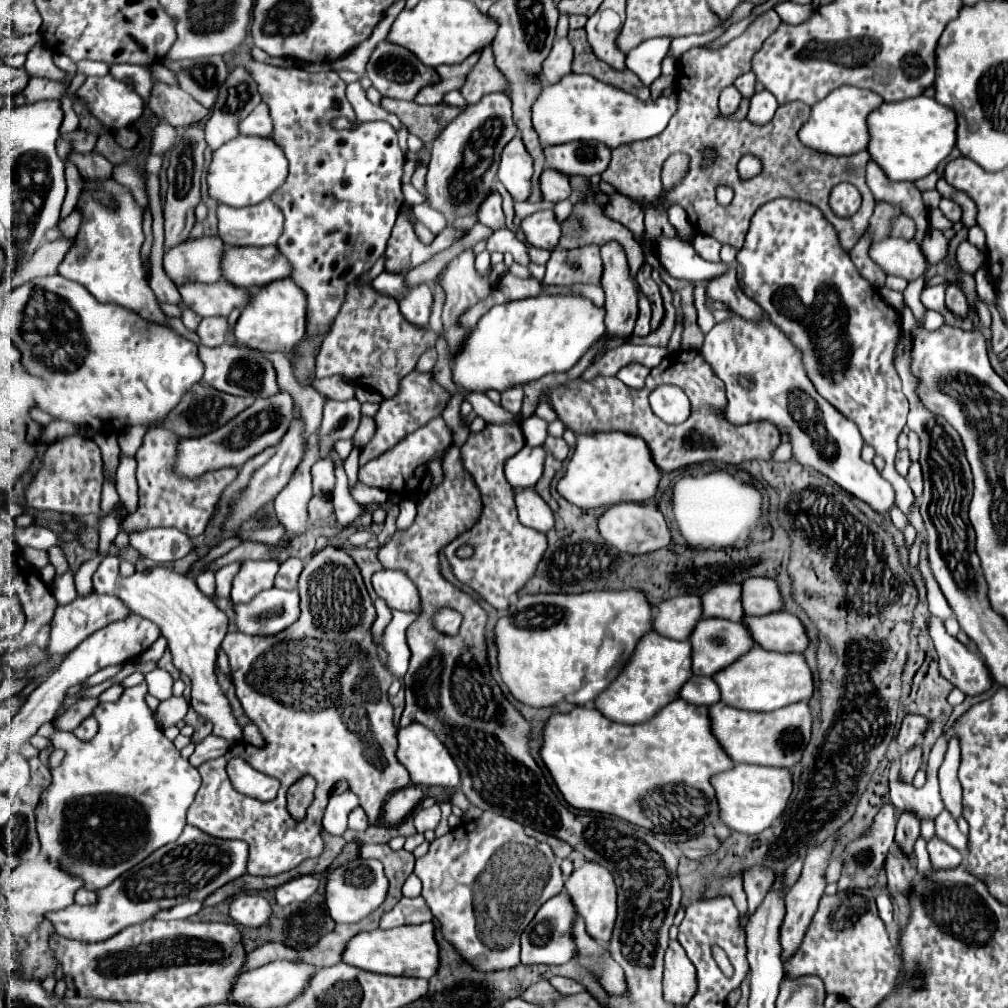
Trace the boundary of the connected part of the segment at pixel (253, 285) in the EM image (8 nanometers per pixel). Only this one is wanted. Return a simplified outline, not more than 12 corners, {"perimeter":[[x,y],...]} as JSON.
{"perimeter":[[226,247],[224,279],[260,289],[292,275],[276,247]]}

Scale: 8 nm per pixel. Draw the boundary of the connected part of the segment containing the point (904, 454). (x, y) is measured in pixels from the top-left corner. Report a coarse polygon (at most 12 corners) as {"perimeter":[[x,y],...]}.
{"perimeter":[[900,449],[896,455],[896,471],[908,473],[910,467],[908,449]]}

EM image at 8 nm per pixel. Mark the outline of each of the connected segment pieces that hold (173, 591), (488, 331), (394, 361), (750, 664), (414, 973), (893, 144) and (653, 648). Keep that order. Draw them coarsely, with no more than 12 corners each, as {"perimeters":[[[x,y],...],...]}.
{"perimeters":[[[104,557],[94,591],[154,621],[192,679],[190,705],[230,743],[242,729],[216,683],[228,617],[192,577],[152,565],[120,577]],[[542,293],[492,307],[452,361],[474,393],[572,369],[604,307]],[[360,279],[316,357],[382,397],[434,343]],[[762,647],[720,671],[722,703],[768,713],[810,701],[802,653]],[[432,921],[350,939],[342,961],[372,973],[432,979]],[[926,95],[882,103],[868,153],[892,181],[930,175],[956,145]],[[658,633],[596,699],[638,725],[680,697],[692,645]]]}

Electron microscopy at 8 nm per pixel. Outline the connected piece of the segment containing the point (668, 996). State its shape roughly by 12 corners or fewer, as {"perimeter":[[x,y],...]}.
{"perimeter":[[678,941],[664,961],[664,999],[684,1007],[694,997],[694,965]]}

